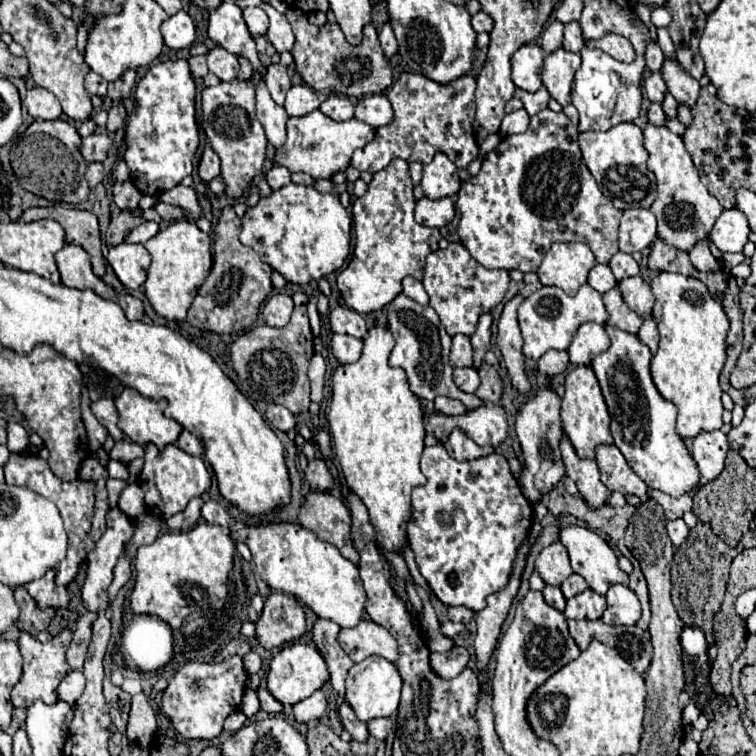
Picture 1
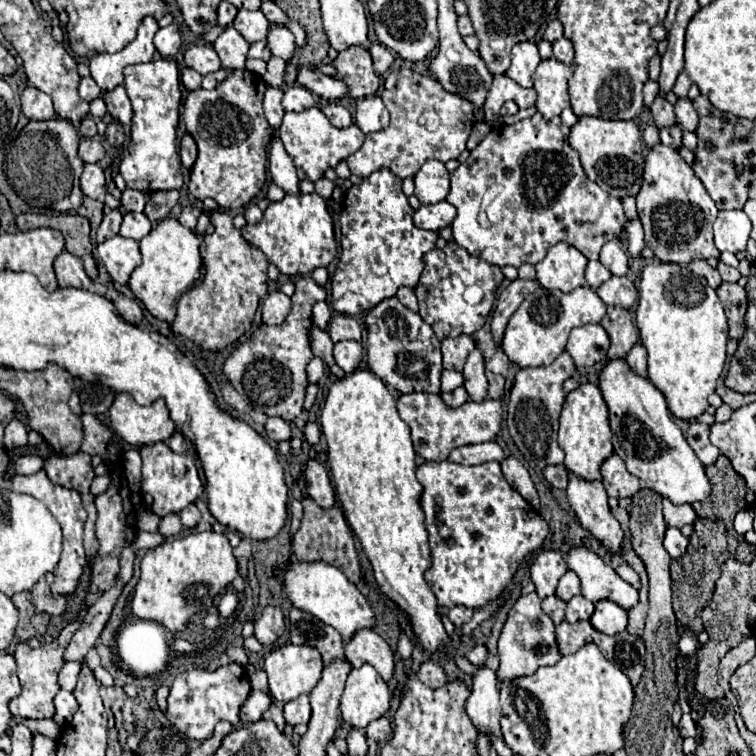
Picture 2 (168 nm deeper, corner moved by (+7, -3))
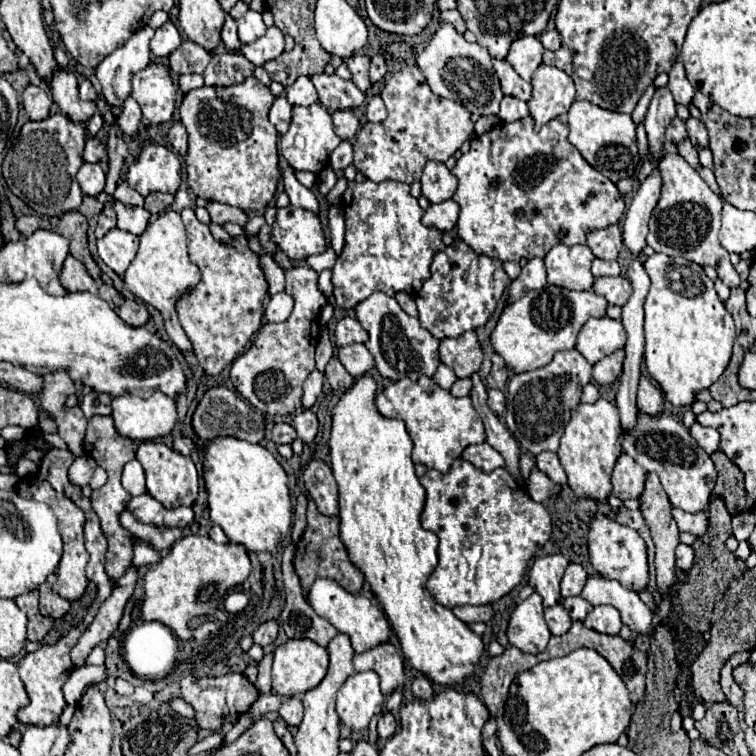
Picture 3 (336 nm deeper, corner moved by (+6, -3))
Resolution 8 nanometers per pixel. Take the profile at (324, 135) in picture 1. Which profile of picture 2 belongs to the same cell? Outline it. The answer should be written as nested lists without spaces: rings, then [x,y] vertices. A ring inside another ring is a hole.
[[[308,108],[308,110],[298,112],[298,114],[286,112],[282,126],[278,128],[278,134],[280,134],[280,140],[286,148],[286,152],[294,160],[298,178],[310,180],[310,182],[320,180],[328,168],[336,168],[338,162],[346,160],[350,154],[360,150],[364,140],[366,140],[364,132],[356,124],[352,124],[348,128],[332,126],[320,108]]]

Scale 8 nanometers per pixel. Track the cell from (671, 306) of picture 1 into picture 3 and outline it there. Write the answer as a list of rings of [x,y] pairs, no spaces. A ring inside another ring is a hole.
[[[653,254],[645,260],[645,270],[651,278],[651,288],[645,298],[645,366],[659,382],[665,392],[665,398],[673,406],[693,404],[693,392],[709,388],[717,378],[723,374],[725,366],[731,358],[731,346],[735,342],[735,324],[731,314],[725,310],[723,302],[719,300],[713,280],[707,278],[703,268],[695,262],[685,258],[671,258],[665,254]]]

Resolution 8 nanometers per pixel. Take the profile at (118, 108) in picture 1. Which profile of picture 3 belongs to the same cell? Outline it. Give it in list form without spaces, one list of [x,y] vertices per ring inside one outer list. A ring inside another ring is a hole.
[[[111,134],[107,140],[107,154],[109,154],[109,170],[107,170],[107,184],[105,184],[105,194],[113,196],[117,180],[121,176],[123,162],[127,158],[127,144],[119,134]]]

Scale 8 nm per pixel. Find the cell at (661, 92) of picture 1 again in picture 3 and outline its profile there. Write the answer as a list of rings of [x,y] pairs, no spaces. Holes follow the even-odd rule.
[[[675,118],[675,120],[673,120],[673,124],[667,128],[667,140],[669,140],[669,142],[673,142],[673,144],[679,144],[679,142],[681,142],[681,140],[685,140],[685,138],[687,138],[685,124],[683,124],[683,120]]]

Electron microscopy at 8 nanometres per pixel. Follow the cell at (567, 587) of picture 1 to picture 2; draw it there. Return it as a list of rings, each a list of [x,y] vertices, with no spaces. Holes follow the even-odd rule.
[[[566,572],[562,578],[560,578],[560,582],[558,582],[558,588],[556,588],[556,596],[558,598],[562,598],[564,602],[568,602],[572,596],[576,596],[576,594],[580,594],[580,580],[578,580],[578,576],[574,574],[574,572]]]

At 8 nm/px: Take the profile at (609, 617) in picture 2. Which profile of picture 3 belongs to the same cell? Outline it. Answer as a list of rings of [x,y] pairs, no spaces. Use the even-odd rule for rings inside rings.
[[[595,606],[583,620],[583,626],[603,634],[619,634],[623,624],[621,624],[619,612],[613,606]]]

